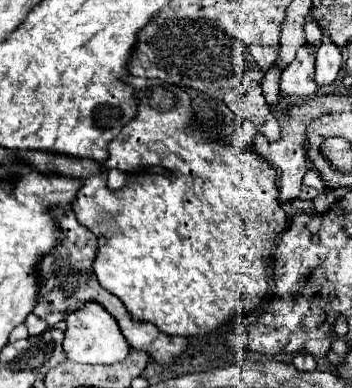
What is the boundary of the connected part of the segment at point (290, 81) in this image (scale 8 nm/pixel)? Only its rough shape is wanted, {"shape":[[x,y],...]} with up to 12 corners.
{"shape":[[309,45],[281,73],[281,95],[309,97],[313,81],[315,51]]}

